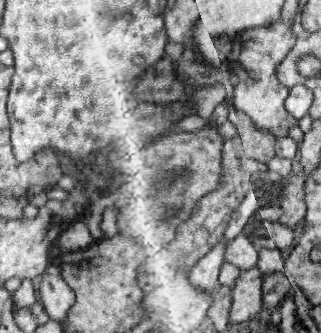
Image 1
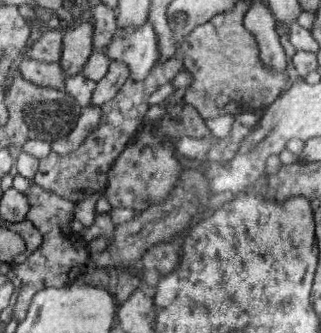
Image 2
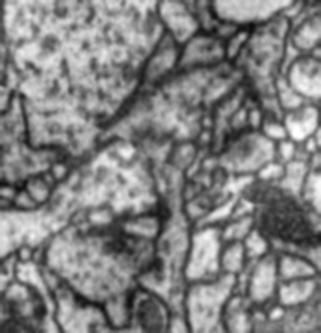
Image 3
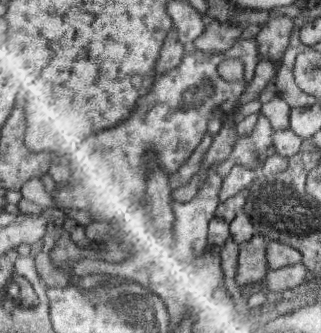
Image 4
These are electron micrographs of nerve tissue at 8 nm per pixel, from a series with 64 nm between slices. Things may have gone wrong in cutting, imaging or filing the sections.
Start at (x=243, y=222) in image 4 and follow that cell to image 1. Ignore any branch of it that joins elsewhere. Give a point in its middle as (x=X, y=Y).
(x=241, y=252)

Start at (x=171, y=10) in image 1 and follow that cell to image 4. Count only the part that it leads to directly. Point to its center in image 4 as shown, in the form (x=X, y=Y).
(x=190, y=24)

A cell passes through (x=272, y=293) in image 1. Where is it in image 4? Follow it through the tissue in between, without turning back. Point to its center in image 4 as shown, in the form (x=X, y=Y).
(x=290, y=277)

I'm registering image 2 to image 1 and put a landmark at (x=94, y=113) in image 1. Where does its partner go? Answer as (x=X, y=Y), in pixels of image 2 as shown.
(x=235, y=242)

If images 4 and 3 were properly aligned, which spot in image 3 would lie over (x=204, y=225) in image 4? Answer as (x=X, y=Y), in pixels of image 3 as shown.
(x=219, y=238)

